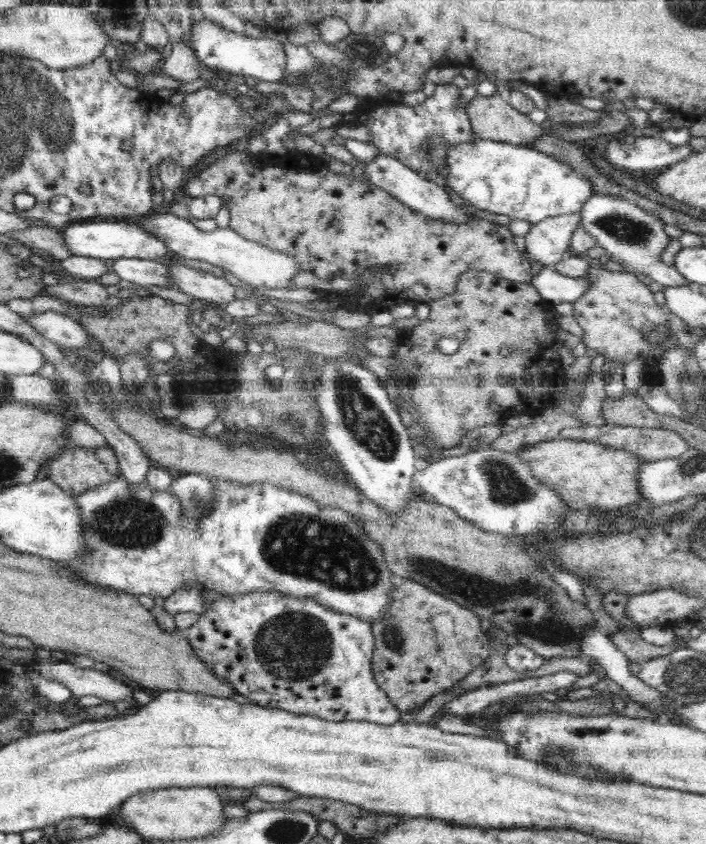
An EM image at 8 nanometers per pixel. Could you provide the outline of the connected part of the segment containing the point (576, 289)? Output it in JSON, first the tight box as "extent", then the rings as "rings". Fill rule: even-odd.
{"extent":[529,267,591,307],"rings":[[[544,267],[536,274],[531,276],[529,282],[549,305],[556,307],[559,303],[578,300],[586,289],[591,288],[591,282],[587,276],[570,277],[553,271],[552,267]]]}

